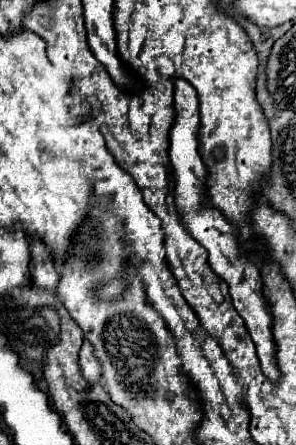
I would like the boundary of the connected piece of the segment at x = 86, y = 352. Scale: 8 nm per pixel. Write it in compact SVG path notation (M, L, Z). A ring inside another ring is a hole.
M83 339L83 347L79 351L79 365L89 383L99 383L103 379L101 361L95 357L95 347L87 339Z

